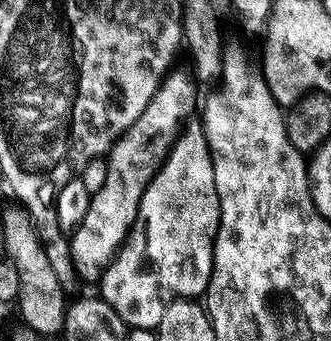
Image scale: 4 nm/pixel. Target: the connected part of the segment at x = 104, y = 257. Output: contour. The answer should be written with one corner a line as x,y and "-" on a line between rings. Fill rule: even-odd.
176,71
169,72
162,84
131,127
112,142
106,154
108,170
102,187
92,194
90,207
86,207
86,219
76,226
70,237
70,252
79,268
103,270
115,259
128,232
132,230
142,195
159,171
160,165
168,158
168,152
180,136
186,122
193,116
197,86
193,78
179,77

